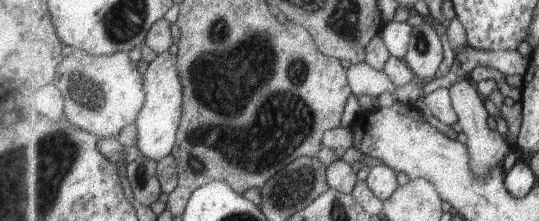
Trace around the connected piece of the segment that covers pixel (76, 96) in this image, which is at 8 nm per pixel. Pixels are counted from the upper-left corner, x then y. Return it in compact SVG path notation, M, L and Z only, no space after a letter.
M75 51L57 69L54 84L64 95L65 117L69 117L81 129L94 133L99 139L117 138L128 125L135 124L147 97L144 86L144 75L139 73L137 62L133 62L128 51L103 55L91 55L87 51Z

